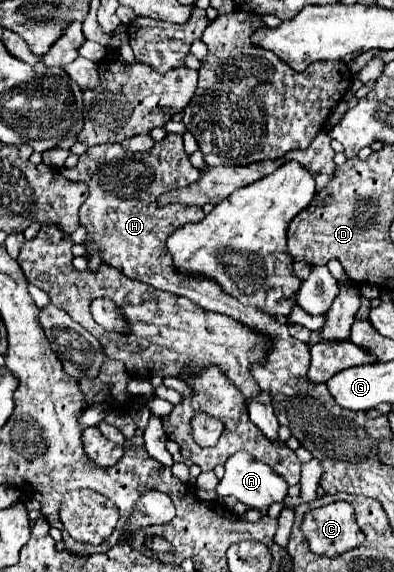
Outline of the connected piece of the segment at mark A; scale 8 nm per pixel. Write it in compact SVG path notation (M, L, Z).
M239 451L227 459L225 477L219 481L215 491L221 497L233 495L251 509L267 509L271 503L283 501L287 497L287 489L289 489L289 485L285 483L285 479L281 479L269 465L265 465L263 461L257 461L255 457L251 457L245 451Z

